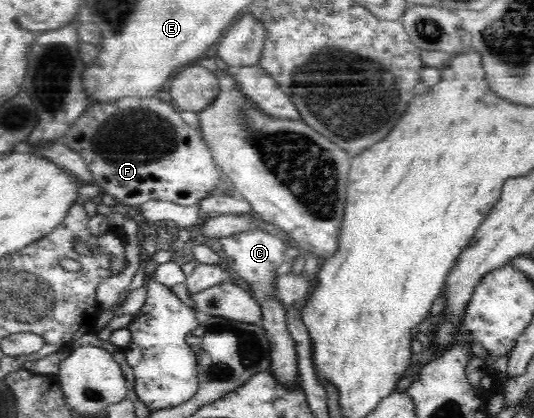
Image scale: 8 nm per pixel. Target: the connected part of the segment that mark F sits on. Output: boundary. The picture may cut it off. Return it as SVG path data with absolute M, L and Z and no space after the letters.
M120 97L120 99L116 99L116 101L90 104L85 112L68 127L68 133L64 133L64 137L60 139L60 143L76 151L79 157L82 157L82 160L88 164L88 168L90 168L90 172L92 172L92 183L103 193L113 195L116 201L121 204L142 205L152 200L164 200L183 205L184 207L190 207L190 205L194 205L194 203L198 203L198 201L208 197L210 193L218 187L218 183L220 183L220 169L213 160L212 153L208 146L206 146L198 130L199 128L186 124L182 118L180 118L179 112L175 111L172 106L166 104L163 100L160 101L160 99L156 99L156 97L124 97L124 99Z

